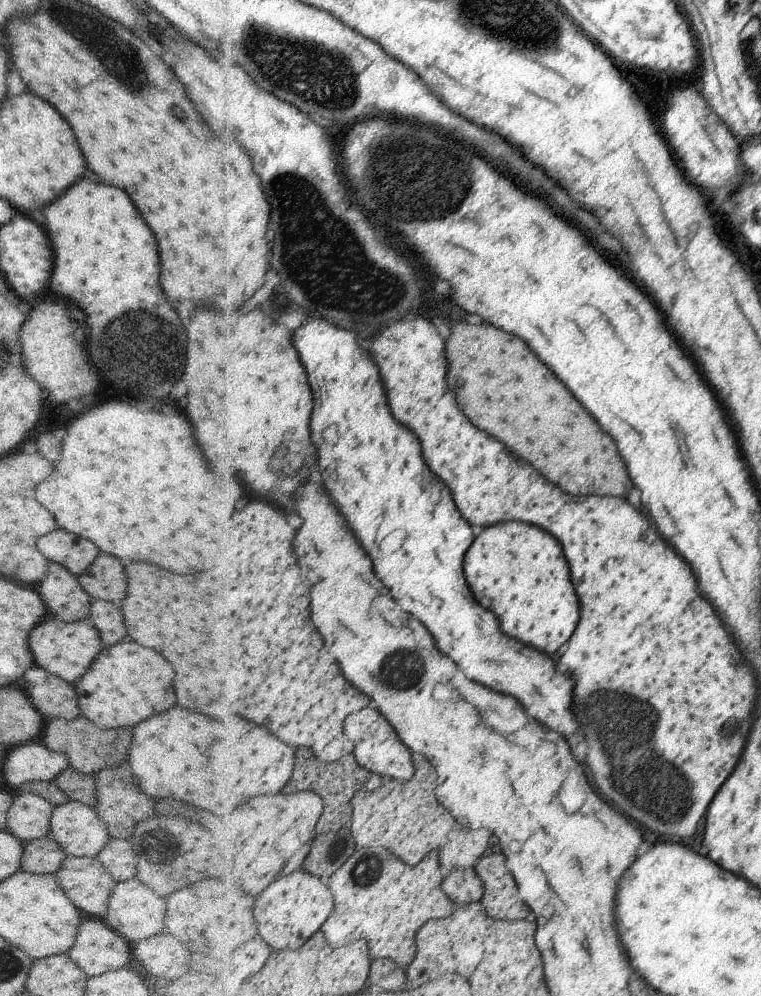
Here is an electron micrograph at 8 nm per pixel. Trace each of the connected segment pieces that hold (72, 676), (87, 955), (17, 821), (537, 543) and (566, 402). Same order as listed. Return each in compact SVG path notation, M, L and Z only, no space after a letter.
M48 616L30 633L28 644L35 666L40 666L48 674L59 676L73 684L88 672L90 665L104 648L100 632L90 622L89 617L73 623L65 623Z
M85 920L74 946L67 952L89 978L120 970L130 964L133 945L113 931L104 920Z
M24 793L13 800L7 812L7 830L24 843L48 837L55 806L42 796Z
M506 522L484 528L478 540L474 540L474 548L470 548L466 572L470 588L474 588L474 596L478 596L478 604L502 616L502 628L506 628L508 636L514 636L516 640L522 640L532 648L538 648L540 652L554 654L564 642L570 640L572 632L576 630L580 618L580 604L570 582L570 572L562 546L554 536L540 530L538 526Z
M462 322L454 328L448 342L450 358L450 386L458 392L458 400L464 412L490 436L498 436L516 456L530 460L538 472L542 472L550 482L560 486L572 496L622 496L626 498L632 490L632 480L628 478L626 466L618 456L614 440L604 434L598 422L586 412L586 408L568 392L568 388L538 360L538 356L526 346L524 340L510 336L494 326L480 324L472 326Z

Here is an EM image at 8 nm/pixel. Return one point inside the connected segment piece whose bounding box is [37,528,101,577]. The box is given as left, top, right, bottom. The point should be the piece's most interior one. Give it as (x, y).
(76, 553)

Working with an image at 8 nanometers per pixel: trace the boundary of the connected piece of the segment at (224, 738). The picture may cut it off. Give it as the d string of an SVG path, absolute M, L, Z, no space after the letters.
M174 706L158 716L143 720L131 728L133 741L126 760L132 771L134 782L142 792L152 798L184 800L198 808L210 810L214 814L224 814L224 812L232 814L238 806L242 806L244 802L260 794L284 792L296 770L298 749L280 740L268 728L250 724L252 730L246 730L246 720L242 720L242 724L244 726L240 728L234 728L232 724L224 726L204 714L190 712L180 706Z

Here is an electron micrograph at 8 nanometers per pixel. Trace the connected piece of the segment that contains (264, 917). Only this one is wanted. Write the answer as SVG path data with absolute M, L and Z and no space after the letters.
M303 869L282 877L257 897L255 915L260 925L260 937L272 951L297 951L322 931L336 908L336 900L327 882Z

